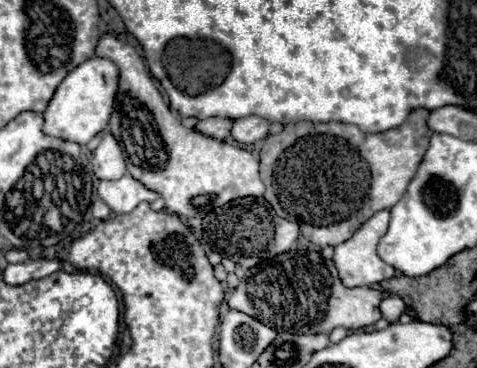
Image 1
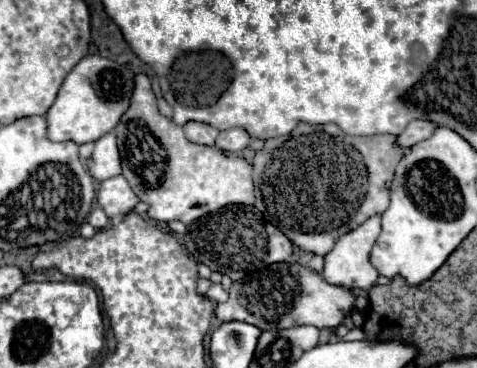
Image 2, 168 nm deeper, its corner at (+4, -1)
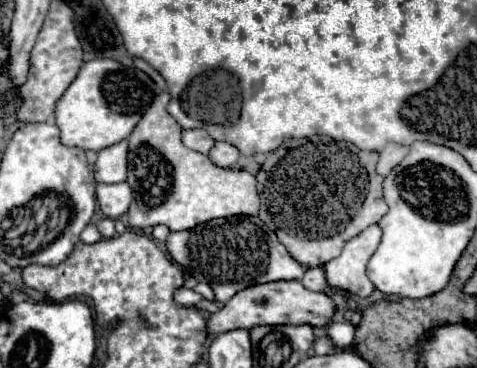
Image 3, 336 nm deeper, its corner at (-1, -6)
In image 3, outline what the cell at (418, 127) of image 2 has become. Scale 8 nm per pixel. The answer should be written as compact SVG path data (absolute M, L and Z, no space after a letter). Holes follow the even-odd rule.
M388 144L382 152L380 152L380 160L378 160L378 166L376 166L376 172L380 176L388 176L390 170L408 154L408 148L406 146L400 146L400 144Z

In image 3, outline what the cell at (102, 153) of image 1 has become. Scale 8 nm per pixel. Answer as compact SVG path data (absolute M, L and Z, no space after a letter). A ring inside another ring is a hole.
M118 142L98 152L94 178L96 182L124 182L126 180L126 166L128 166L128 142Z

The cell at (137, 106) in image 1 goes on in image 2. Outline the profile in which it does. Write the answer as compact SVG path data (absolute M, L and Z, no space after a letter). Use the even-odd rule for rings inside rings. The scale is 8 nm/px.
M145 73L135 75L131 105L119 119L115 135L119 137L123 177L135 195L149 205L147 213L153 221L167 223L177 219L191 223L225 205L255 203L251 165L243 157L187 141L183 129L159 113L151 81Z

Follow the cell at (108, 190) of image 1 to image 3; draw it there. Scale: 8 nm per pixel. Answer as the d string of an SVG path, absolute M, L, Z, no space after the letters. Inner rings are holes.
M126 182L120 184L98 184L96 186L96 198L100 204L100 210L108 218L120 218L128 212L128 206L132 202L132 190Z

